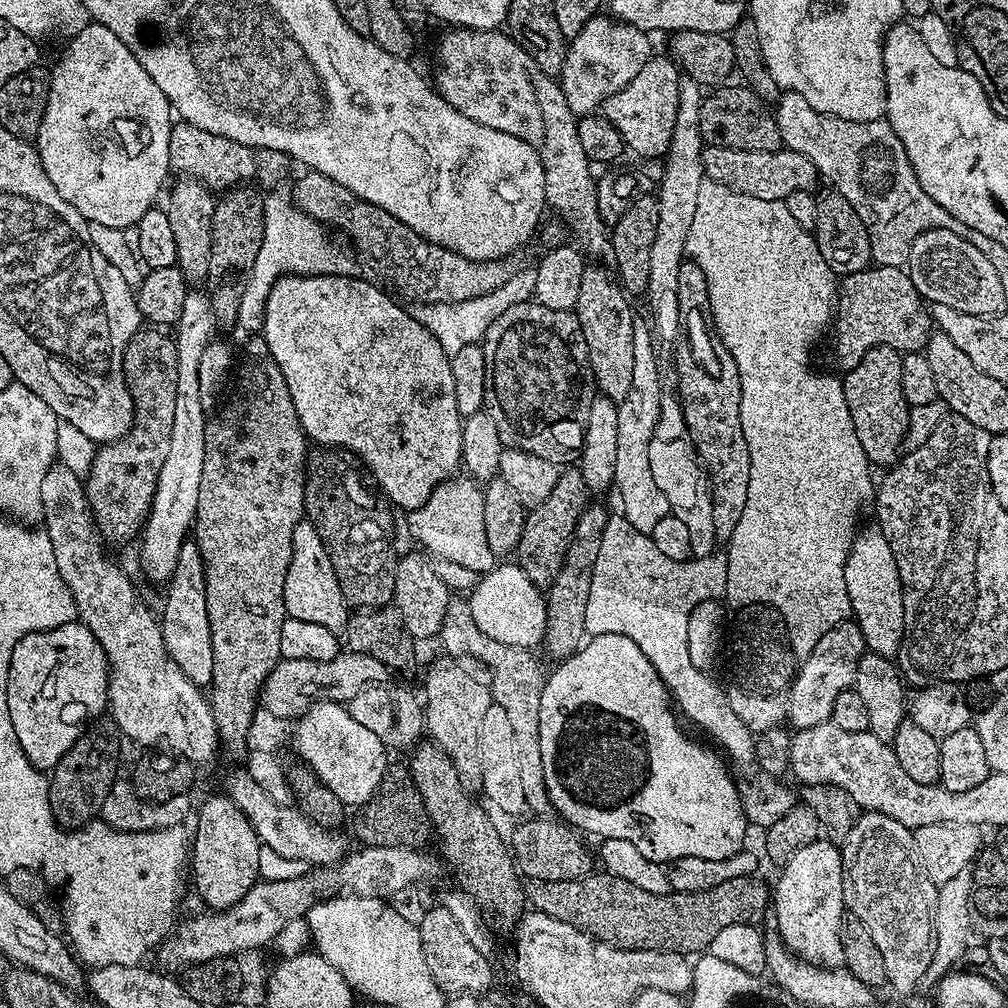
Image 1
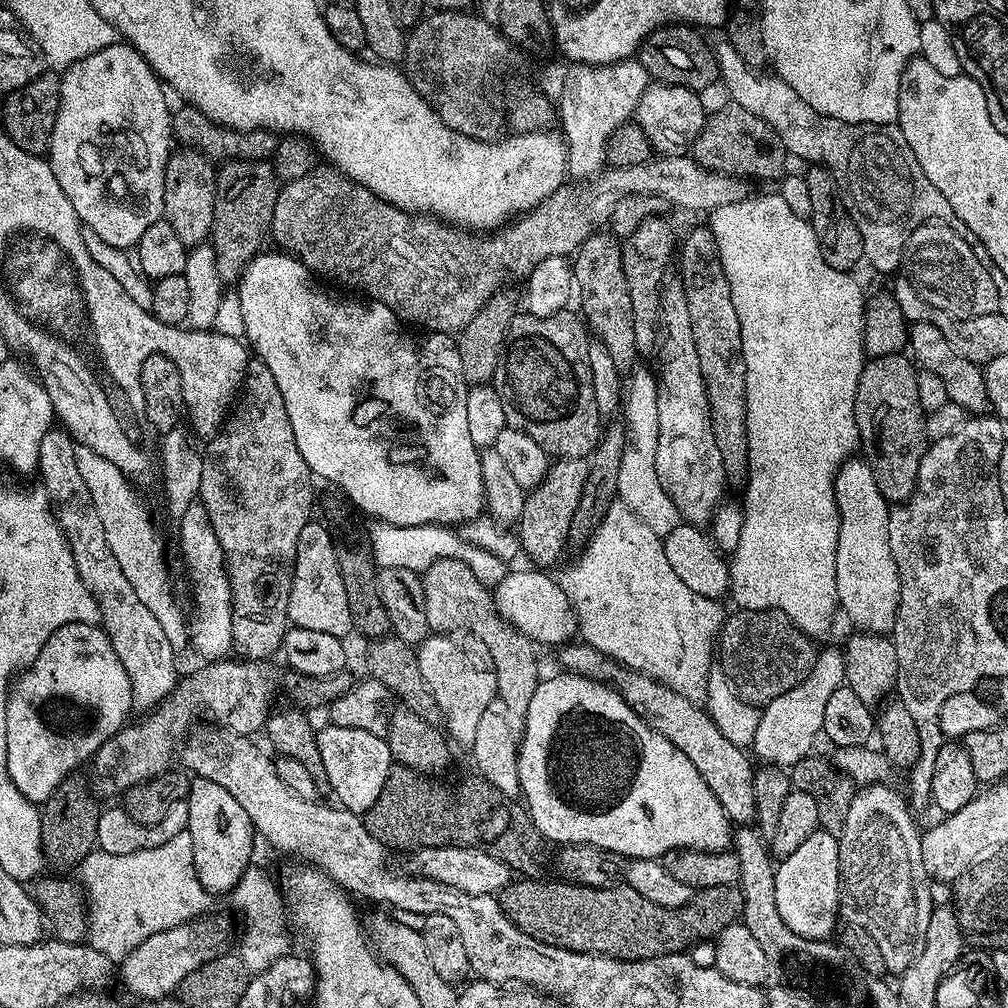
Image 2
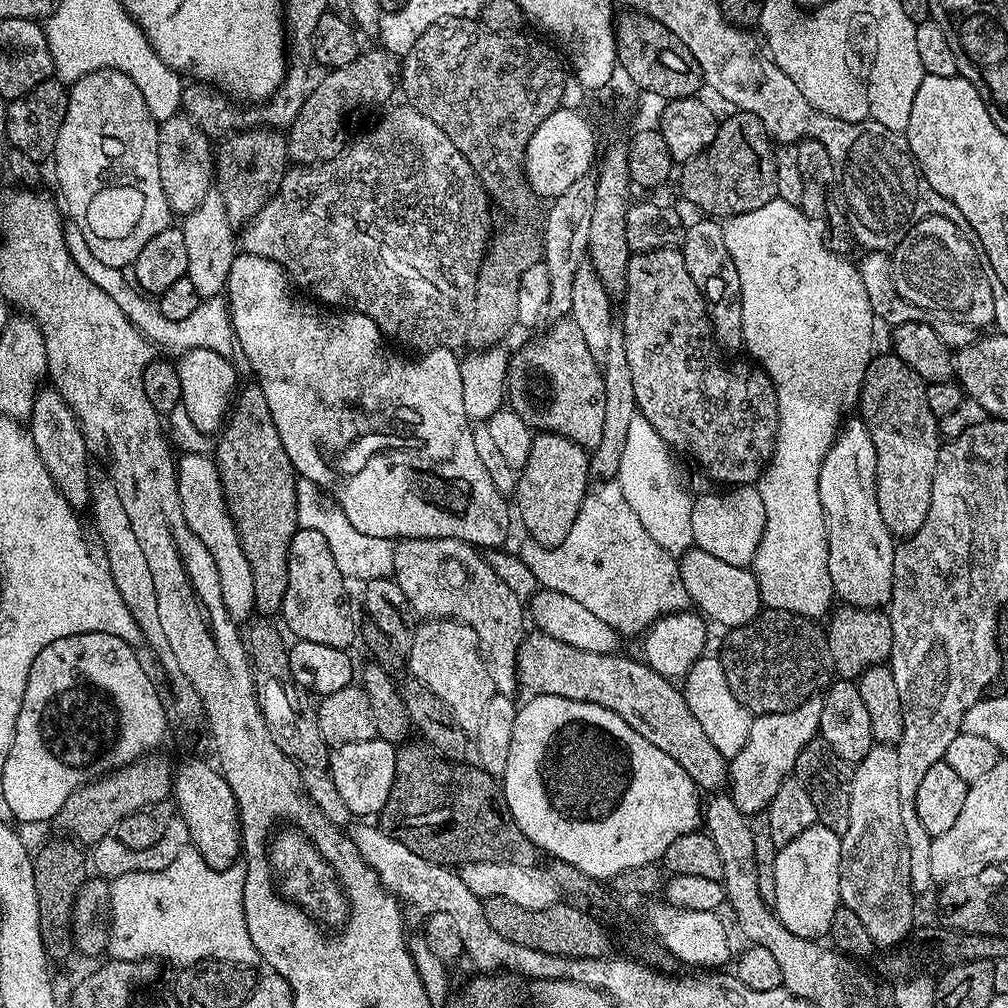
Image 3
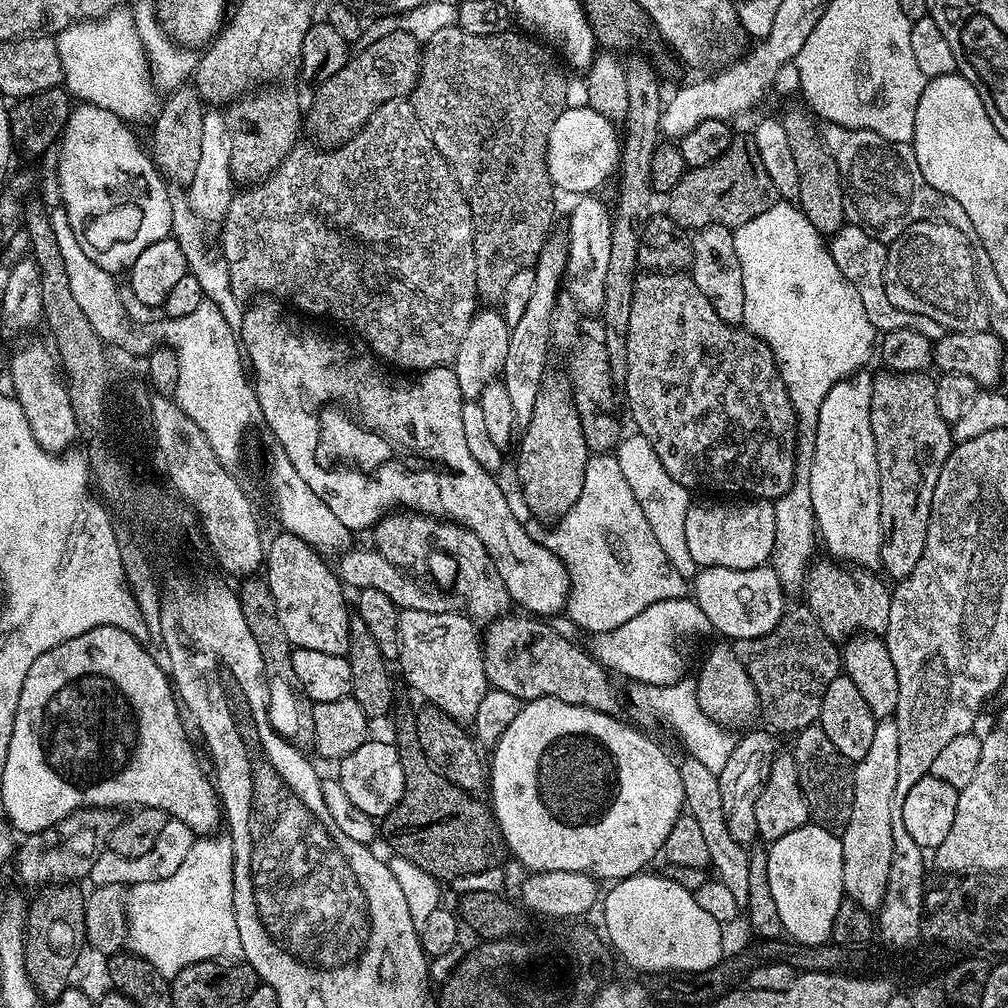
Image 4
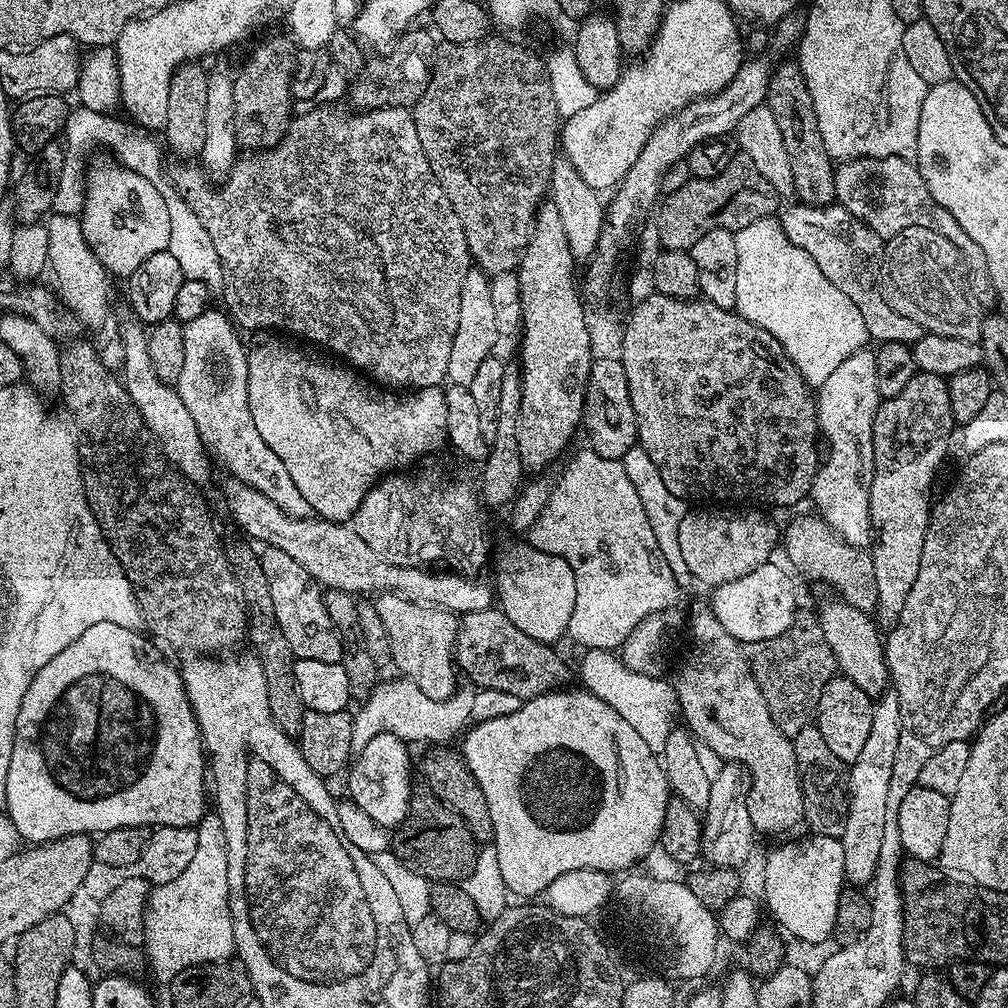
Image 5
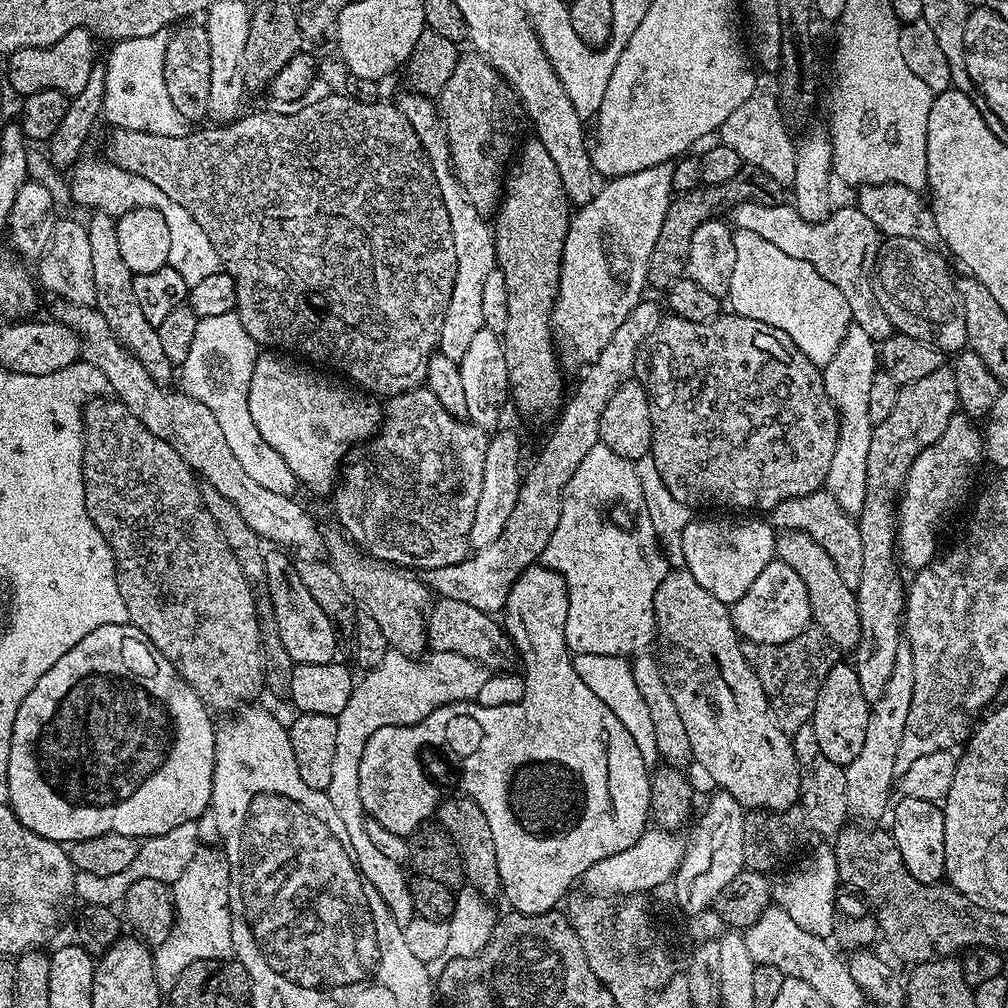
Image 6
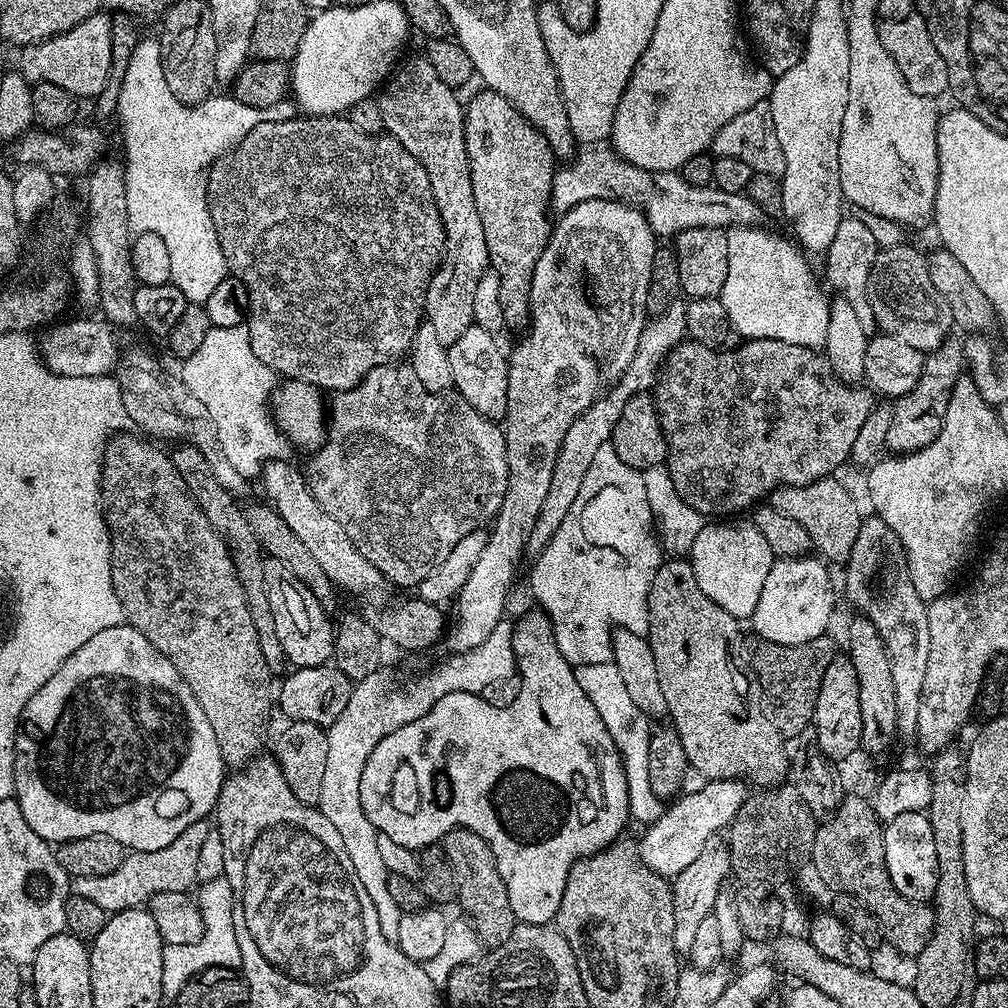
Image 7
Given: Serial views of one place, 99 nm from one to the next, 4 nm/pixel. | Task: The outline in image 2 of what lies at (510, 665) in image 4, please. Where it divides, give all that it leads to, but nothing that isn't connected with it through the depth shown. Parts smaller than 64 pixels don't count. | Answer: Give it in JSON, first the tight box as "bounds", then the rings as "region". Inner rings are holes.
{"bounds":[560,642,756,826],"region":[[[576,642],[568,647],[563,649],[565,652],[561,654],[560,660],[568,667],[565,669],[569,673],[590,680],[611,682],[623,700],[655,732],[662,734],[662,738],[666,738],[674,746],[678,746],[678,750],[682,750],[682,754],[686,754],[686,758],[694,762],[694,770],[702,774],[702,782],[710,786],[714,798],[718,798],[722,810],[728,815],[733,825],[748,826],[755,821],[756,807],[754,806],[754,782],[752,781],[754,770],[750,768],[749,757],[745,749],[734,746],[734,742],[725,738],[722,730],[718,730],[711,716],[697,701],[670,690],[670,686],[654,678],[643,676],[641,672],[634,672],[631,668],[617,664],[611,656],[604,656],[598,649],[591,648],[588,644]]]}

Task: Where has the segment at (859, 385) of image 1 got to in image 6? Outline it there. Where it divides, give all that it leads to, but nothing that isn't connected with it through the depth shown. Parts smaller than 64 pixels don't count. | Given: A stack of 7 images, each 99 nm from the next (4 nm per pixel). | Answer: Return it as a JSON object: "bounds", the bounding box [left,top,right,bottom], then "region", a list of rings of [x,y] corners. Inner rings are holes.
{"bounds":[854,366,958,705],"region":[[[943,366],[932,374],[927,374],[918,381],[903,385],[894,402],[894,410],[886,414],[873,427],[870,438],[869,454],[866,457],[866,494],[865,504],[862,506],[858,523],[862,534],[862,578],[854,589],[856,605],[858,606],[858,622],[860,623],[860,642],[854,649],[854,667],[858,674],[858,683],[862,685],[862,694],[866,694],[869,705],[882,698],[882,690],[886,690],[886,682],[890,682],[890,674],[894,674],[894,662],[902,651],[902,617],[906,607],[905,581],[896,580],[898,569],[898,545],[896,543],[896,513],[898,511],[898,497],[904,487],[904,479],[908,476],[910,466],[914,466],[914,458],[926,450],[938,438],[942,438],[942,430],[950,422],[952,416],[957,415],[958,386],[954,383],[951,367]]]}

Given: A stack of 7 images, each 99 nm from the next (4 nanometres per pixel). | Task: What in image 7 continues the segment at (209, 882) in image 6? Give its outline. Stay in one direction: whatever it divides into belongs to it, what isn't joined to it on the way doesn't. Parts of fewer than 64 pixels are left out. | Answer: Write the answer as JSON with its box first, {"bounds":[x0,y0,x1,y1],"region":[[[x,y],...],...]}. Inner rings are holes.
{"bounds":[162,886,241,997],"region":[[[216,886],[209,887],[198,899],[200,913],[204,916],[204,934],[196,944],[169,944],[163,950],[162,994],[165,997],[176,995],[198,972],[223,967],[229,970],[239,967],[241,951],[238,950],[237,936],[234,934],[232,898],[227,891],[219,892]]]}

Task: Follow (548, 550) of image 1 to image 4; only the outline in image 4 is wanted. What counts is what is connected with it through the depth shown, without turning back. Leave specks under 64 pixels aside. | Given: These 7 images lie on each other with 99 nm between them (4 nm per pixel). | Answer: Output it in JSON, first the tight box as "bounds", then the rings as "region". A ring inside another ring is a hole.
{"bounds":[516,371,590,518],"region":[[[545,371],[540,379],[536,399],[531,401],[532,413],[528,425],[520,436],[520,453],[517,454],[516,476],[520,479],[520,492],[533,512],[533,517],[559,518],[574,506],[582,494],[582,478],[590,453],[584,437],[584,424],[575,408],[570,380],[560,372]]]}

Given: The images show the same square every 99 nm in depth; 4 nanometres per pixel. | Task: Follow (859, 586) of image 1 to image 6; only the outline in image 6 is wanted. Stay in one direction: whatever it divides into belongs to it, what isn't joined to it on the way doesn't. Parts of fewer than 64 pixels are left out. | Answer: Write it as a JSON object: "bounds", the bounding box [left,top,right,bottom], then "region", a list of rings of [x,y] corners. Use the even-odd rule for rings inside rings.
{"bounds":[823,324,879,518],"region":[[[852,324],[838,346],[834,357],[823,365],[823,385],[840,414],[839,440],[835,448],[830,470],[827,471],[825,489],[854,518],[859,517],[865,504],[866,494],[866,457],[869,454],[870,438],[874,422],[870,418],[870,391],[873,375],[878,370],[879,351],[877,343]]]}

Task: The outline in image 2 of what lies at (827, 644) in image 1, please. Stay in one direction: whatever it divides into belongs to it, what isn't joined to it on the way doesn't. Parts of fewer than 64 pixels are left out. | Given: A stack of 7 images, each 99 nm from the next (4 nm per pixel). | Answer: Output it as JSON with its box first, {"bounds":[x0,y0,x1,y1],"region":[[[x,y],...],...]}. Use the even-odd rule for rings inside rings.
{"bounds":[750,647,845,770],"region":[[[839,647],[828,648],[819,653],[810,674],[794,690],[786,690],[778,698],[763,705],[760,721],[754,724],[754,742],[750,745],[753,757],[757,756],[764,766],[790,770],[797,762],[813,751],[812,743],[824,731],[826,702],[830,694],[845,683],[844,654]]]}

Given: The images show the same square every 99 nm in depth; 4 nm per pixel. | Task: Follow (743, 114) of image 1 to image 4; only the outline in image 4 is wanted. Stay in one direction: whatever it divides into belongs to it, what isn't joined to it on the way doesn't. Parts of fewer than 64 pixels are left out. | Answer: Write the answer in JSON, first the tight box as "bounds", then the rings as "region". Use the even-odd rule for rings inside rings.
{"bounds":[666,143,777,230],"region":[[[732,143],[721,156],[701,168],[688,168],[684,176],[676,181],[668,192],[666,216],[677,229],[695,230],[721,224],[735,230],[750,222],[750,218],[758,218],[758,214],[770,210],[770,206],[777,203],[774,182],[770,182],[753,149],[747,143],[744,144]]]}

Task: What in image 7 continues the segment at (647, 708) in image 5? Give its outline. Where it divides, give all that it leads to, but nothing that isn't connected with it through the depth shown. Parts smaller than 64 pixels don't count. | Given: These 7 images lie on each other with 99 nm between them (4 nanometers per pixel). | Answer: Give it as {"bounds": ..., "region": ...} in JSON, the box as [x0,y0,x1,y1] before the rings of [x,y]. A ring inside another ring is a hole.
{"bounds":[575,662,659,826],"region":[[[590,662],[575,665],[578,686],[594,702],[594,710],[598,710],[598,718],[606,722],[606,730],[610,730],[610,738],[614,738],[616,749],[620,752],[620,760],[624,763],[626,786],[628,787],[628,810],[633,821],[641,820],[644,826],[652,824],[658,815],[659,798],[650,790],[650,770],[646,753],[650,750],[649,717],[634,706],[634,698],[626,691],[626,686],[618,671],[618,666],[612,662]]]}

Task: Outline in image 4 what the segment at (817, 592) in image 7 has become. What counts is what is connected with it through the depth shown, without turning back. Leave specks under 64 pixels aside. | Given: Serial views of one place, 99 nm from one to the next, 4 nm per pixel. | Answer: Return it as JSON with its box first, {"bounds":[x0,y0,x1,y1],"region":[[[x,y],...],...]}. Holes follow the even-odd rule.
{"bounds":[695,566,786,641],"region":[[[726,566],[700,568],[695,573],[696,605],[706,614],[713,629],[729,641],[758,638],[774,628],[786,611],[786,590],[780,584],[776,571],[771,566],[750,570],[730,570]]]}

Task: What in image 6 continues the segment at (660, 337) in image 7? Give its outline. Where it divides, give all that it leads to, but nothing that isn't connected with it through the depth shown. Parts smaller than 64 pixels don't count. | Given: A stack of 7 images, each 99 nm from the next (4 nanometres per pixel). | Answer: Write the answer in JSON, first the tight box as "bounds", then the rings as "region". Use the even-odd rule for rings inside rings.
{"bounds":[422,299,662,614],"region":[[[641,299],[640,304],[634,306],[630,314],[626,314],[626,322],[618,326],[618,331],[614,333],[614,338],[610,338],[610,342],[606,342],[602,354],[598,354],[598,358],[585,367],[588,369],[585,370],[580,385],[573,392],[571,389],[562,415],[551,425],[552,433],[549,434],[544,449],[537,454],[536,461],[529,468],[527,465],[523,473],[518,502],[514,502],[514,510],[510,510],[510,518],[506,518],[502,534],[498,534],[498,538],[494,538],[490,546],[473,551],[457,564],[423,569],[422,579],[437,597],[466,602],[466,606],[474,606],[474,610],[489,614],[503,613],[514,582],[518,582],[522,573],[543,557],[562,514],[566,482],[574,478],[574,470],[582,466],[582,458],[586,458],[595,444],[600,443],[602,410],[606,410],[606,402],[610,402],[621,382],[633,375],[640,347],[662,319],[659,306],[648,299]]]}

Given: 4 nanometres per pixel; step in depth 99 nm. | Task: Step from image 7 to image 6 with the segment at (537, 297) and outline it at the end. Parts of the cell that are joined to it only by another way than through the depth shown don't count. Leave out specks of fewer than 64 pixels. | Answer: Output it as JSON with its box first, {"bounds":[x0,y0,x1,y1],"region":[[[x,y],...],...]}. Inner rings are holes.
{"bounds":[552,164,672,362],"region":[[[672,164],[650,166],[634,174],[618,176],[607,181],[608,184],[597,191],[590,203],[583,205],[580,212],[568,222],[568,233],[560,259],[560,281],[556,291],[556,302],[552,306],[552,327],[559,343],[572,348],[572,352],[583,362],[591,362],[602,354],[606,342],[614,338],[618,326],[626,322],[626,314],[638,306],[645,295],[648,284],[648,263],[650,254],[654,254],[666,210],[671,206]]]}

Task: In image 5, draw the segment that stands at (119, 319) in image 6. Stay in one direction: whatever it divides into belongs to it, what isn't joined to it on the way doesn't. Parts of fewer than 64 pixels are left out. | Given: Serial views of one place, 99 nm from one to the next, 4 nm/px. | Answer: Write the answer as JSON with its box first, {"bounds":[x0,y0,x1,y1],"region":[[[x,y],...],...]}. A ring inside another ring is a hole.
{"bounds":[120,322,209,486],"region":[[[140,322],[131,323],[120,332],[120,344],[124,347],[123,383],[127,387],[134,406],[140,411],[140,417],[143,418],[148,431],[152,433],[153,440],[160,445],[160,451],[168,459],[169,465],[179,470],[193,484],[203,486],[208,480],[209,453],[206,451],[203,438],[199,436],[198,426],[194,424],[176,388],[162,382],[162,378],[154,374],[145,325]]]}

